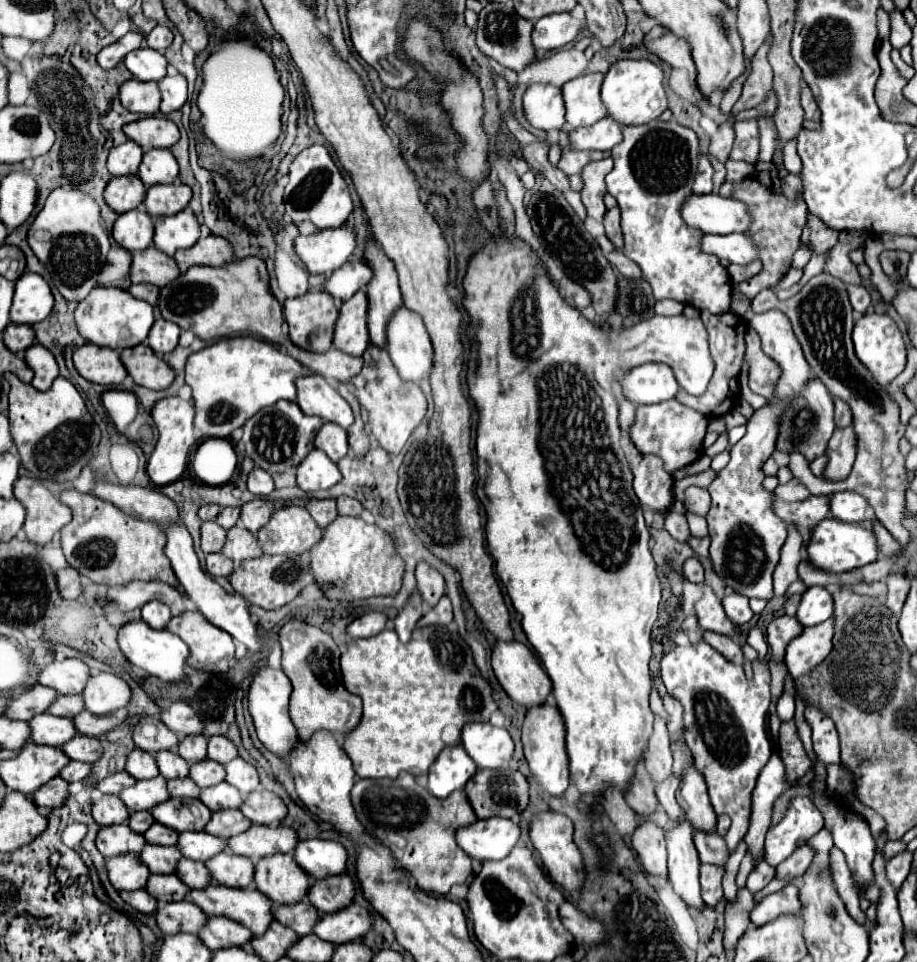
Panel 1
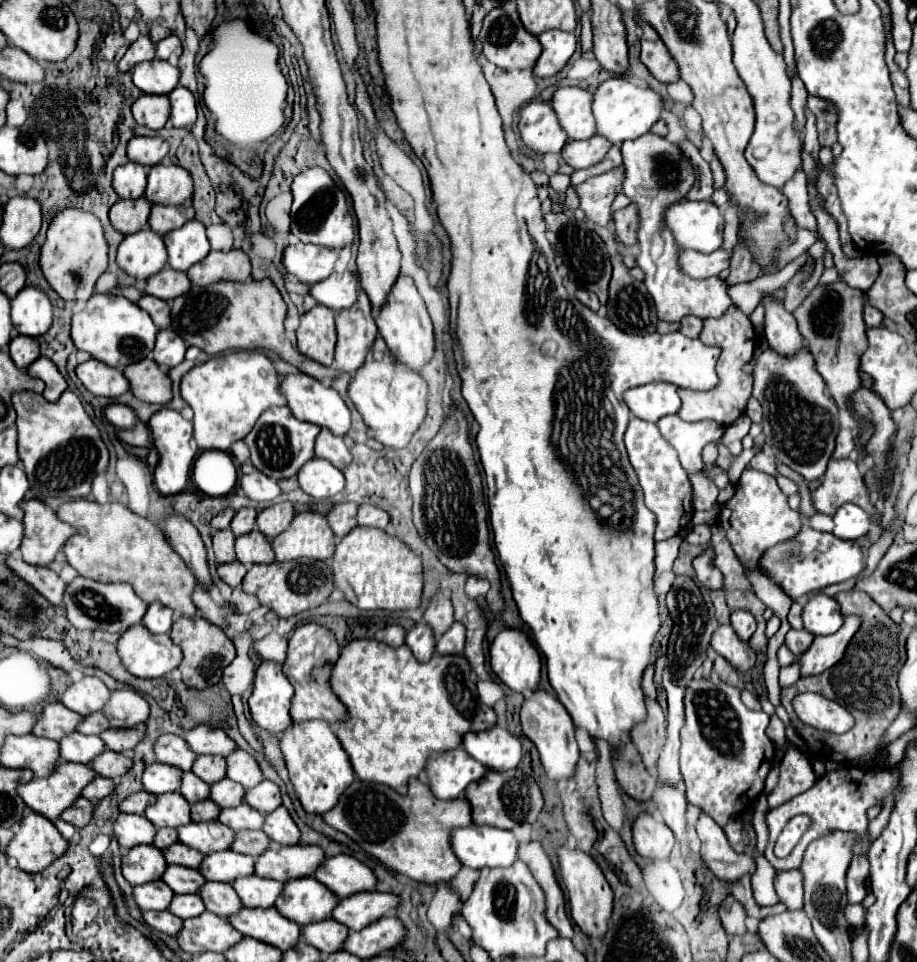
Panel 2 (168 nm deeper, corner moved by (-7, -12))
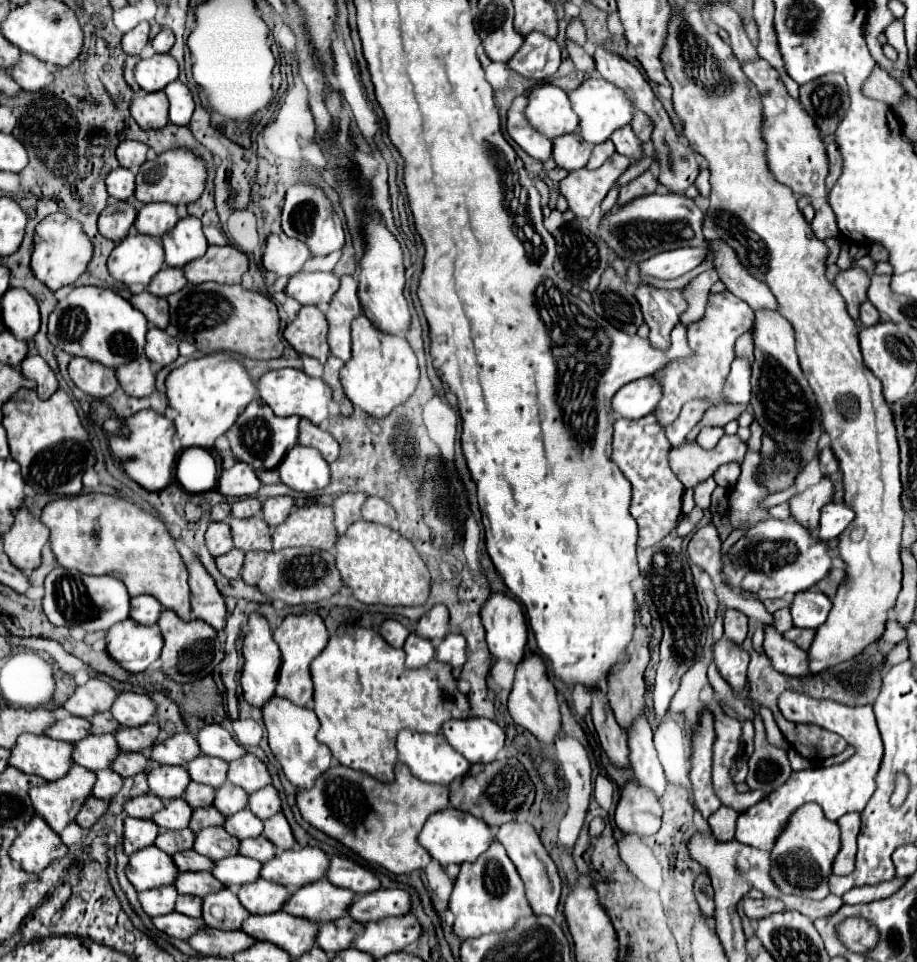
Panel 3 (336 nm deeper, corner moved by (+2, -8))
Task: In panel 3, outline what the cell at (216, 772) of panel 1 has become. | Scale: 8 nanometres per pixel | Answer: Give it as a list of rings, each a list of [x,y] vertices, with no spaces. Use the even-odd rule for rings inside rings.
[[[224,783],[220,789],[216,789],[216,797],[214,797],[214,807],[222,813],[222,815],[232,815],[240,809],[244,809],[248,803],[248,793],[232,783]]]

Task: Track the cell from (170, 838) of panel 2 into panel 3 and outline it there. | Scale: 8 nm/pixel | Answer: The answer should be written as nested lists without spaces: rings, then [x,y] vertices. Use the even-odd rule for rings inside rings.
[[[186,827],[186,829],[180,829],[180,831],[160,831],[154,845],[158,849],[162,849],[164,853],[172,855],[176,851],[186,851],[186,849],[192,849],[192,831]]]

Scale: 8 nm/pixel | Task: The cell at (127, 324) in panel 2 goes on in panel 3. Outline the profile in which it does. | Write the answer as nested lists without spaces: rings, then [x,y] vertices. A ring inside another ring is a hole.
[[[76,287],[50,313],[48,339],[62,351],[98,361],[106,367],[120,367],[144,353],[146,317],[126,299],[106,287]]]

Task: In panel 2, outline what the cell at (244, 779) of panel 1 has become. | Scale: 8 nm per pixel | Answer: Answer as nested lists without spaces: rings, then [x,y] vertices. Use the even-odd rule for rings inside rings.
[[[263,781],[245,793],[245,801],[251,807],[255,807],[257,811],[267,815],[269,811],[275,811],[281,805],[281,793],[279,793],[279,787],[275,783]]]

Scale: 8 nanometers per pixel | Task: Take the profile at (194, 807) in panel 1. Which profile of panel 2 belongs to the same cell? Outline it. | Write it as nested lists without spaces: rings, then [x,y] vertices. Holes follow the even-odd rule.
[[[205,821],[205,823],[189,823],[177,829],[179,841],[201,851],[201,853],[213,853],[213,851],[225,851],[231,849],[235,831],[225,827],[221,821]]]

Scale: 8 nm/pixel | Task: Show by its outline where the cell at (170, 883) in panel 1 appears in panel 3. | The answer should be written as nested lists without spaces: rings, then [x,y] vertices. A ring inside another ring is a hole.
[[[178,895],[178,899],[176,899],[176,911],[182,913],[182,915],[188,915],[188,917],[202,917],[200,903],[202,903],[200,897]]]

